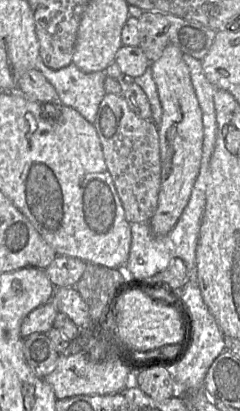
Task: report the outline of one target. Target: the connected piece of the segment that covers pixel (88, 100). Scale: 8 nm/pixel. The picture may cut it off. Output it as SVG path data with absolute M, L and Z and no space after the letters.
M41 58L38 59L36 68L55 88L61 104L74 108L88 122L94 123L99 104L106 94L106 72L85 73L74 63L53 70Z

